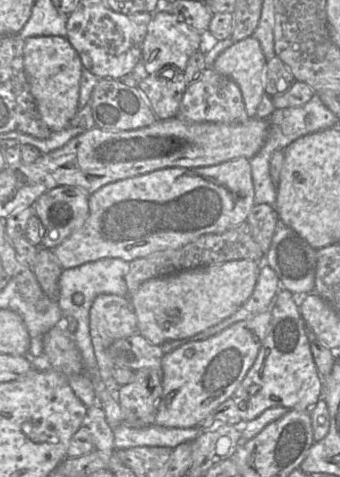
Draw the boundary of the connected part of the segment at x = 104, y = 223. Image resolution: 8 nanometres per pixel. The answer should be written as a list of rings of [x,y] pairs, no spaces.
[[[247,158],[199,168],[164,168],[110,183],[90,194],[89,216],[84,224],[52,250],[63,269],[103,258],[119,258],[129,263],[165,250],[179,249],[205,234],[228,231],[246,222],[254,205],[251,164]]]

